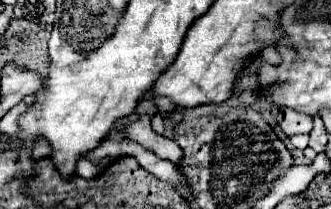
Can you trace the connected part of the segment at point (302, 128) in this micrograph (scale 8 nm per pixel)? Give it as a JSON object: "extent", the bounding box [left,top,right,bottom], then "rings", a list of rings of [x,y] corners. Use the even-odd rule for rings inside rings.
{"extent":[277,107,313,137],"rings":[[[281,107],[279,115],[277,115],[277,125],[281,127],[281,131],[287,137],[293,137],[297,133],[309,133],[313,129],[313,119],[309,115],[297,113],[289,107]]]}

